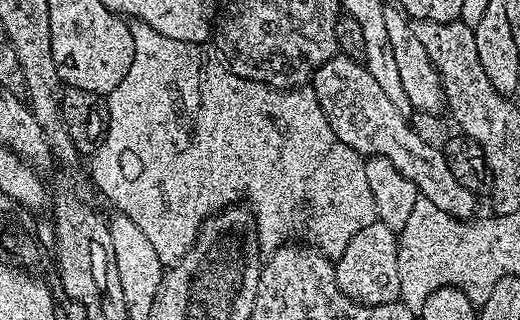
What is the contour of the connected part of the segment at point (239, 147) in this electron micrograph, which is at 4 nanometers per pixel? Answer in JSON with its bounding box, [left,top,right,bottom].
[90,19,326,265]

